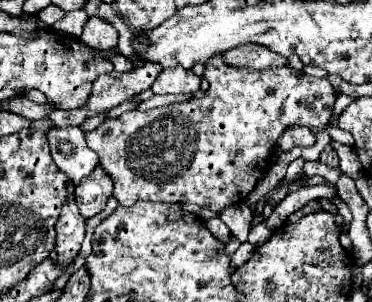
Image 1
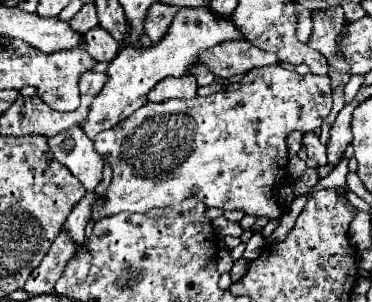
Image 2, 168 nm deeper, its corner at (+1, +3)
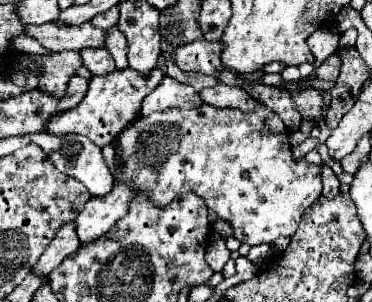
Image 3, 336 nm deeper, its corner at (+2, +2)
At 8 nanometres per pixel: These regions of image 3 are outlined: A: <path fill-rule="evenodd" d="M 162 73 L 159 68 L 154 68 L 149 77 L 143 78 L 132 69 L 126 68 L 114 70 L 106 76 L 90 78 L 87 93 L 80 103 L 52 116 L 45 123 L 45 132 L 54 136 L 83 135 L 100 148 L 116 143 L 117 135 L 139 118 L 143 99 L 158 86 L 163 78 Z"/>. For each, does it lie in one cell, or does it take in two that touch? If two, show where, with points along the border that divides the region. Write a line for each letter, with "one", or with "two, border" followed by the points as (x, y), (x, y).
A: one

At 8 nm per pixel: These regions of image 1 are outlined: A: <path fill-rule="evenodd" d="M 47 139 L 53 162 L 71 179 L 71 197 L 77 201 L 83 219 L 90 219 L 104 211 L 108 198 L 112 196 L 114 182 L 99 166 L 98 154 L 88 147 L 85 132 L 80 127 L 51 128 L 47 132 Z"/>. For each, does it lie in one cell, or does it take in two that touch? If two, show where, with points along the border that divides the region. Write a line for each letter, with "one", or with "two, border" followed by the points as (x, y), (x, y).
A: two, border (98, 166), (85, 176), (72, 187)

